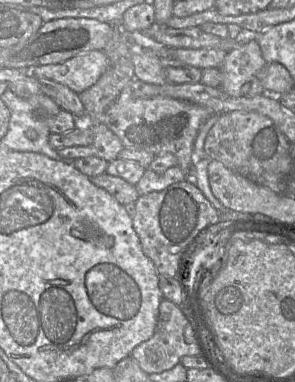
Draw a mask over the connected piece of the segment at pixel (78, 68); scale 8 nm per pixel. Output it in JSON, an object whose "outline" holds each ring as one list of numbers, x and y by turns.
{"outline":[[92,50,73,57,60,64,36,66,30,70,23,71,29,72,38,79,47,78,49,80,65,85,77,94,80,94,92,87,106,71,107,67,108,57,106,56,105,52,102,50]]}

